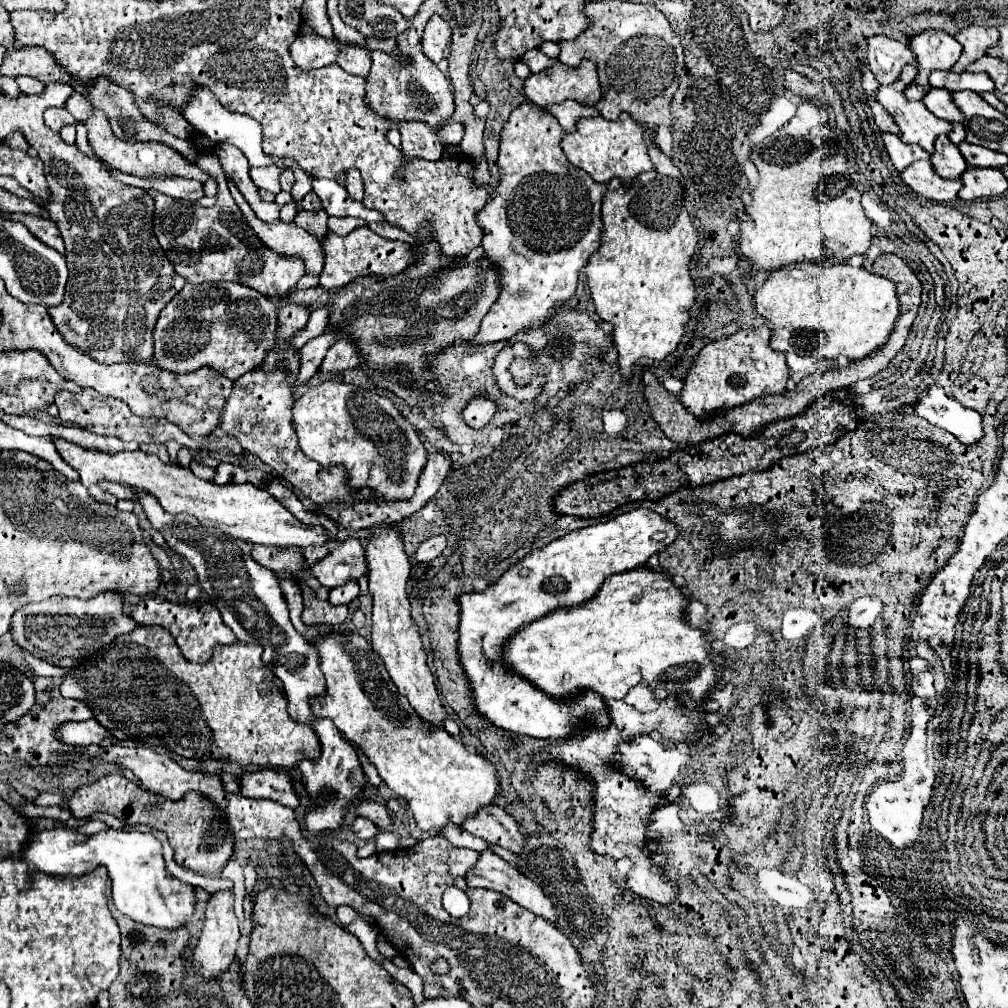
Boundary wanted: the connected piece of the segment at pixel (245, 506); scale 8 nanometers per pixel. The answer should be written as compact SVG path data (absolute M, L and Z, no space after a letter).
M55 438L55 448L61 458L79 472L79 480L89 488L101 480L139 486L153 494L161 508L169 514L189 514L199 520L199 524L217 528L229 536L245 540L249 544L263 546L291 546L291 548L307 548L313 544L325 544L327 534L321 526L305 526L299 522L287 508L283 508L269 492L253 486L253 484L227 484L219 486L213 480L197 478L189 468L181 468L179 464L165 464L155 454L145 452L103 452L83 448L79 444L67 442L63 438Z

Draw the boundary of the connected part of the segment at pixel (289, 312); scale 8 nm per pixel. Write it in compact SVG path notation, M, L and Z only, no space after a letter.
M285 304L279 308L279 338L291 338L303 326L307 324L309 318L309 308L297 306L297 304Z

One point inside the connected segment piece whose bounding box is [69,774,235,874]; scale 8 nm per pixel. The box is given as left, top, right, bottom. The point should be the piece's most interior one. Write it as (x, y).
(202, 840)

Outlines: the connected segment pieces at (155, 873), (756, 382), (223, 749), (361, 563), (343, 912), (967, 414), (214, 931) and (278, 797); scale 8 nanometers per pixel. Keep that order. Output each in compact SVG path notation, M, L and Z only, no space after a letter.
M69 828L41 830L31 836L25 848L25 862L31 870L63 876L81 876L91 872L95 866L105 866L113 882L115 908L145 926L177 930L185 926L195 914L195 886L183 884L167 874L161 844L153 834L123 832L113 828L93 836L83 836Z
M767 326L739 330L729 338L715 340L707 344L695 358L695 364L689 368L687 378L683 380L683 390L679 400L683 406L699 418L705 418L713 410L729 410L733 406L751 402L755 396L781 394L785 390L789 368L783 352L775 352L769 346L771 330Z
M139 626L139 628L135 628L129 634L117 636L111 644L105 644L103 648L99 648L99 652L95 652L89 658L81 660L77 666L67 668L67 674L65 674L63 684L61 684L61 696L83 700L91 708L91 712L97 718L97 722L103 728L107 728L113 734L113 738L117 738L117 740L139 740L139 742L145 742L145 744L151 744L151 746L161 746L161 748L171 750L171 752L175 752L175 754L179 754L183 758L193 758L193 760L227 758L227 760L237 760L241 766L259 764L259 766L279 766L279 768L293 768L299 760L305 760L305 758L315 760L319 756L319 740L317 740L315 732L311 730L311 726L299 724L299 722L295 722L287 714L287 698L285 698L285 692L283 692L283 682L267 666L265 666L265 678L263 678L261 652L263 652L263 648L259 644L241 644L241 642L235 642L235 644L229 644L229 646L215 648L215 652L213 652L209 662L205 662L205 664L191 664L189 660L185 660L181 656L175 640L171 638L171 634L165 628L159 628L159 626Z
M359 538L335 540L329 556L313 564L308 572L327 588L341 586L349 580L359 580L363 574L367 574L367 560L363 550L365 548L361 546Z
M339 906L339 908L335 908L335 914L337 914L337 918L339 918L339 922L345 926L347 922L351 922L351 920L357 920L357 919L362 919L365 920L366 922L369 922L372 926L374 925L375 927L375 921L373 918L368 917L368 916L361 916L355 912L355 910L351 910L349 906Z
M931 384L927 392L919 394L913 412L931 424L951 432L957 436L963 444L973 444L981 440L983 426L981 426L981 414L975 410L969 410L961 406L957 400L949 398L945 390L939 384Z
M219 890L211 894L205 910L205 926L203 934L199 938L199 944L191 956L193 968L203 976L203 978L217 978L233 960L235 960L235 950L237 950L237 940L239 940L239 926L237 926L237 916L233 910L233 892L231 890Z
M263 768L241 776L241 792L247 798L269 798L289 808L299 806L299 796L293 790L293 778L287 772Z

